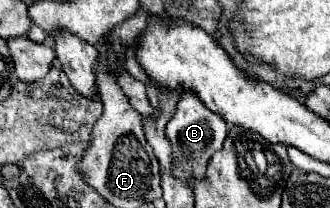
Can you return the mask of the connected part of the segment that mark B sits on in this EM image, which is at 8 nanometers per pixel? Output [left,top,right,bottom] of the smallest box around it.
[166,92,228,186]

